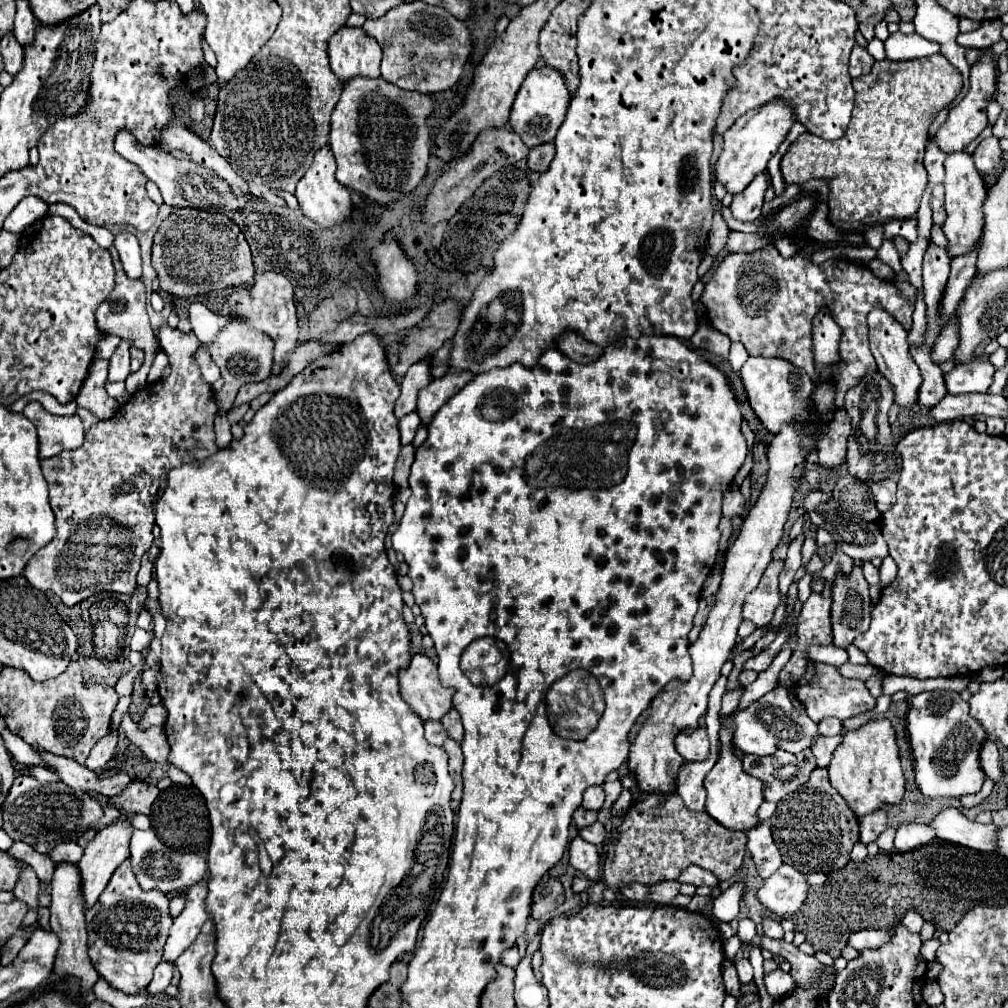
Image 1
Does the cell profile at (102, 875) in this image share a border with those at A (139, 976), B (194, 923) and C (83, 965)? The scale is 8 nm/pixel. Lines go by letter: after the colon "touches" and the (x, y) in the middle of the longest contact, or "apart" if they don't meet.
A: touches (107, 883)
B: apart
C: touches (82, 885)

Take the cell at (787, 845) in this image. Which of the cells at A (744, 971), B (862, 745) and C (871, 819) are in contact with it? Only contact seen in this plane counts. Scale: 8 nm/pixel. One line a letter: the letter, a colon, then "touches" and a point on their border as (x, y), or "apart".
A: apart
B: touches (840, 794)
C: touches (859, 828)

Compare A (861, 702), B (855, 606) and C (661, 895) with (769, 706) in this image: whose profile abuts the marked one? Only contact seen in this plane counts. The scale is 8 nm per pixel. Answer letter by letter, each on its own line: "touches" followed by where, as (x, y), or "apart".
A: touches (810, 718)
B: apart
C: apart

